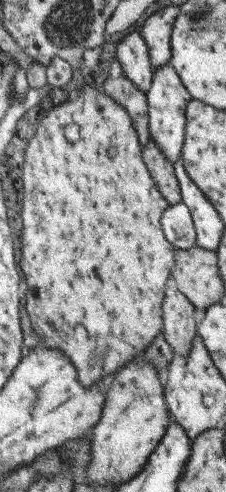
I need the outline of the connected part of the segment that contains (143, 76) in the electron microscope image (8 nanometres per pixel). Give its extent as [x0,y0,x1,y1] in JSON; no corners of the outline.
[116,30,154,93]

